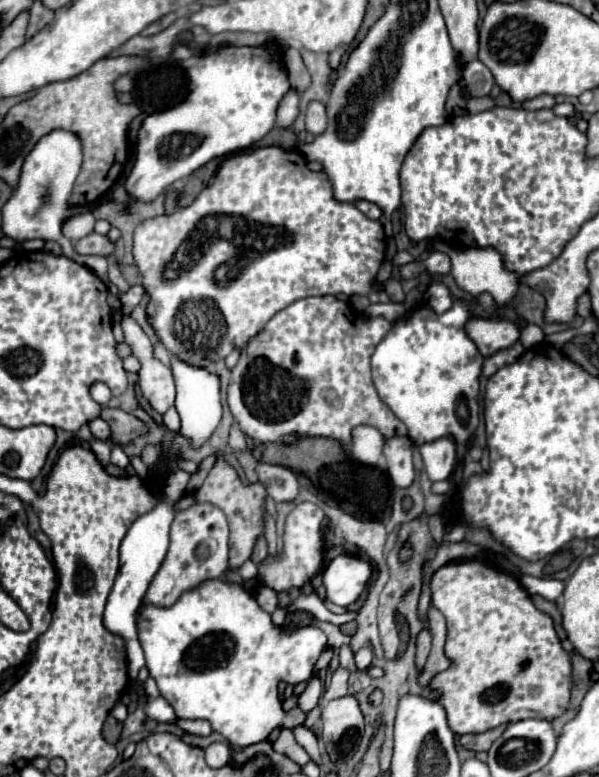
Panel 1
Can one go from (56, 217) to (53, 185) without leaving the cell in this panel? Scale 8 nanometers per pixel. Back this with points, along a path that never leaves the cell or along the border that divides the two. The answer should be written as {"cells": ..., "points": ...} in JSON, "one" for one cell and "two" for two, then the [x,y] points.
{"cells":"one","points":[[57,201]]}

